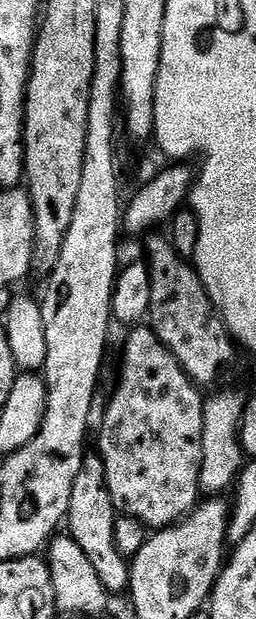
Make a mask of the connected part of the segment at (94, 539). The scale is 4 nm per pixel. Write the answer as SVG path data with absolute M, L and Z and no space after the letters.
M85 454L82 469L78 469L78 477L74 477L74 490L70 493L66 531L86 553L90 565L94 565L102 585L106 585L109 593L127 592L131 581L129 560L120 552L118 545L114 545L114 521L117 517L118 512L110 501L110 493L106 485L103 461L100 460L99 454Z

